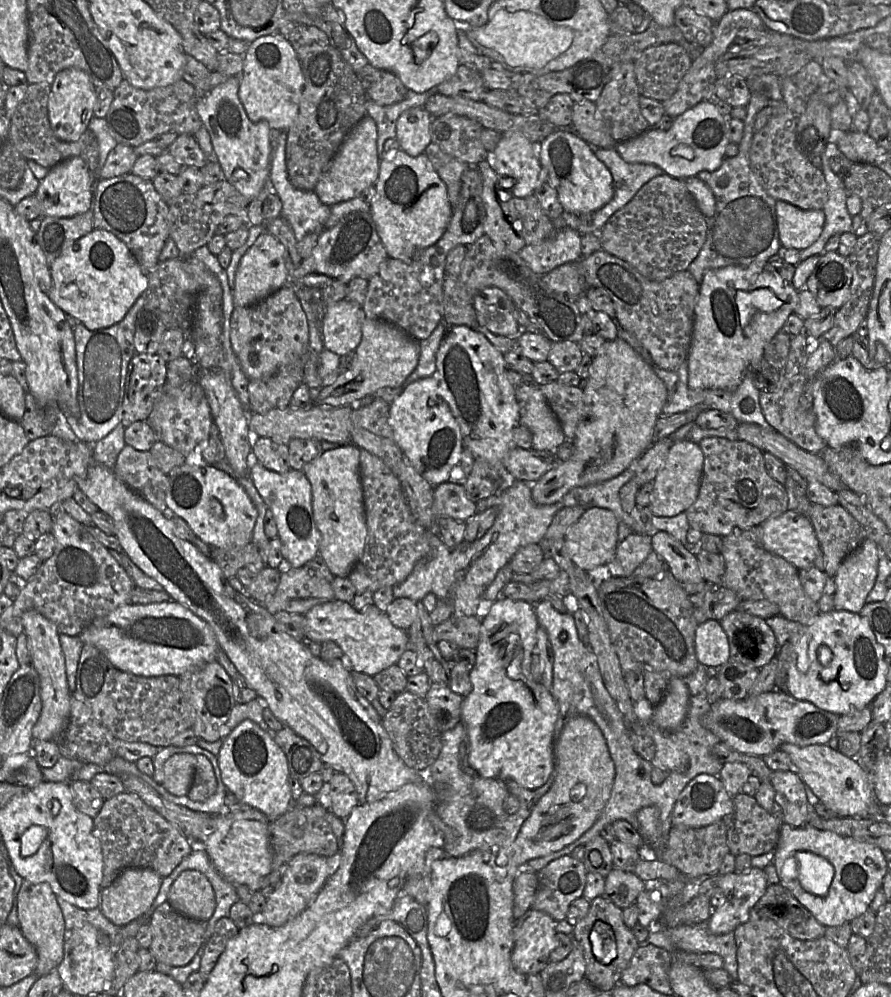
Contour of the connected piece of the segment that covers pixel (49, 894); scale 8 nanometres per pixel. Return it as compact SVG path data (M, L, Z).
M23 879L18 893L18 919L20 931L37 953L34 973L40 977L48 975L64 957L65 923L56 895L47 883L32 883Z

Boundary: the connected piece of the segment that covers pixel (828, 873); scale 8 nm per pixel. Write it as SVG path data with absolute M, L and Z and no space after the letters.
M798 851L794 857L797 862L795 879L809 892L825 896L835 874L833 865L824 857L809 851Z

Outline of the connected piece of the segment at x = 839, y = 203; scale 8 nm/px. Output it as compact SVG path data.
M828 142L821 156L821 170L828 185L828 200L823 208L825 214L824 229L819 238L808 248L800 253L800 260L803 261L811 256L823 254L824 246L830 237L852 232L852 217L846 206L846 199L850 195L845 189L843 176L834 173L829 165L832 157L843 158L843 168L846 172L853 162L841 153L836 143Z

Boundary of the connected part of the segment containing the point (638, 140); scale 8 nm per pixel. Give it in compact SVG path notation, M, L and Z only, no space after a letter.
M702 101L674 118L670 129L662 131L650 127L635 138L617 143L614 148L625 162L652 164L661 168L668 176L687 179L701 171L715 171L722 165L729 143L730 118L724 117L713 101Z

